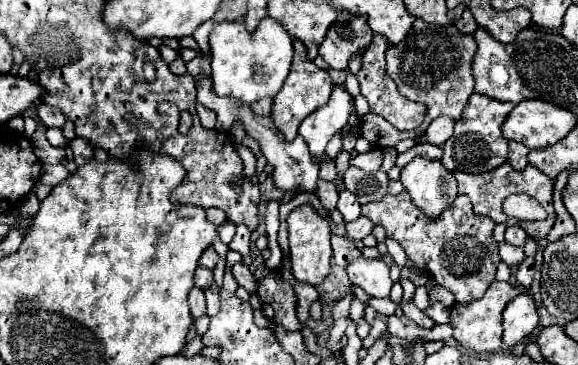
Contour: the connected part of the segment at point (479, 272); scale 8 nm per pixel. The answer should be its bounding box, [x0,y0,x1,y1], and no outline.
[363,191,499,303]

